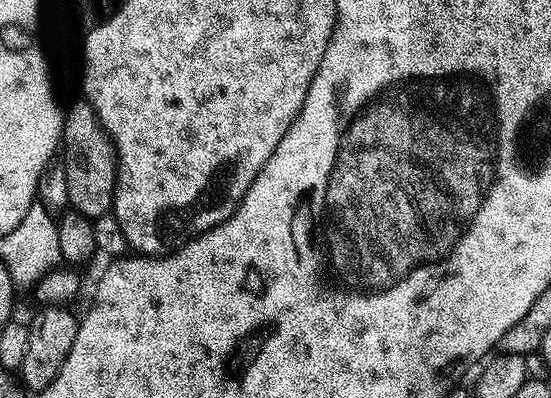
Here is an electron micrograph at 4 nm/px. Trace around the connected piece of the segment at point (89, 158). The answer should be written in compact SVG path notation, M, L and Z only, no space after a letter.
M86 100L79 101L67 107L64 116L62 169L66 172L66 192L71 209L94 219L109 213L112 208L116 191L116 150L92 105Z

